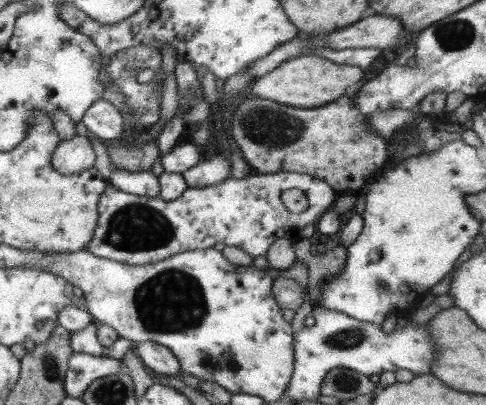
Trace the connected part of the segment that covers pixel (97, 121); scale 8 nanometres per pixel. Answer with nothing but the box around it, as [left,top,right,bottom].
[82,101,128,139]

